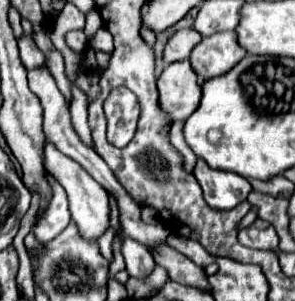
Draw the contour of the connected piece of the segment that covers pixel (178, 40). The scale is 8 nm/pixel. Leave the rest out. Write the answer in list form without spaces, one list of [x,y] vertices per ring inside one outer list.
[[[192,28],[188,30],[178,30],[170,36],[170,40],[164,46],[164,66],[178,62],[178,60],[186,60],[192,52],[192,48],[202,40],[202,36],[198,32],[194,32]]]

